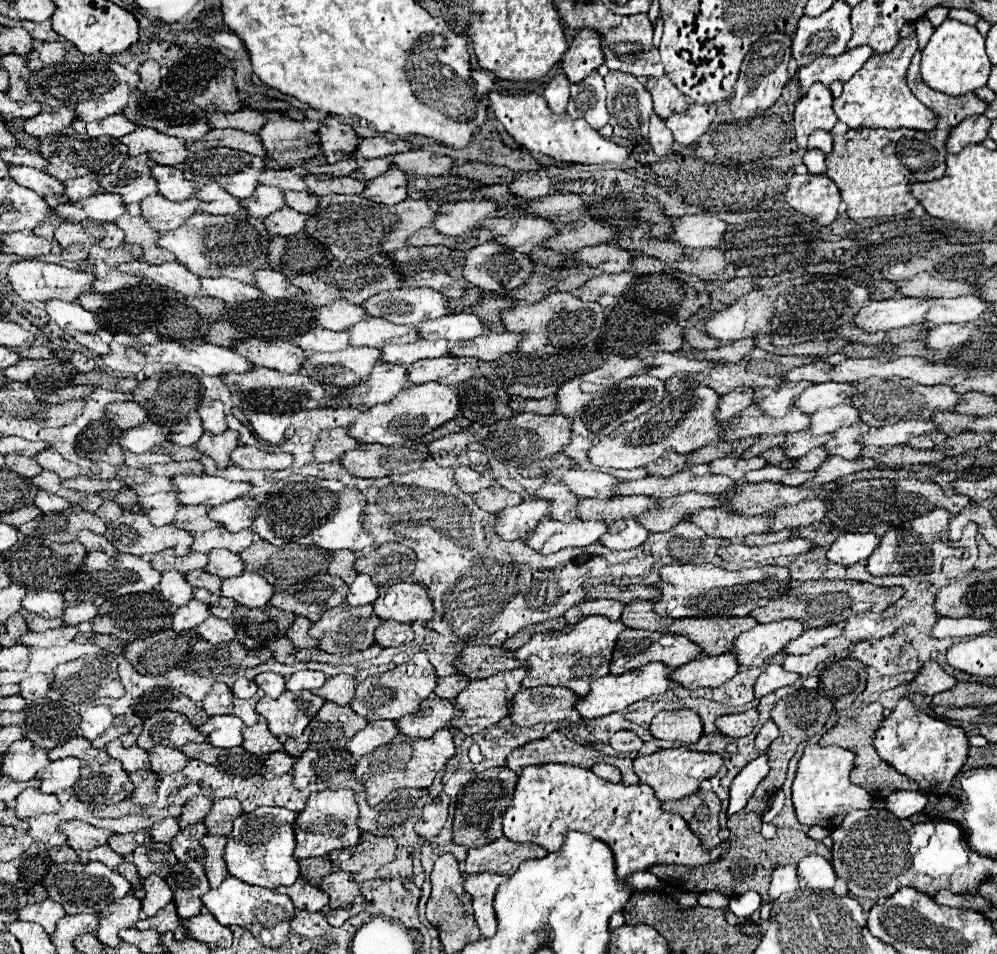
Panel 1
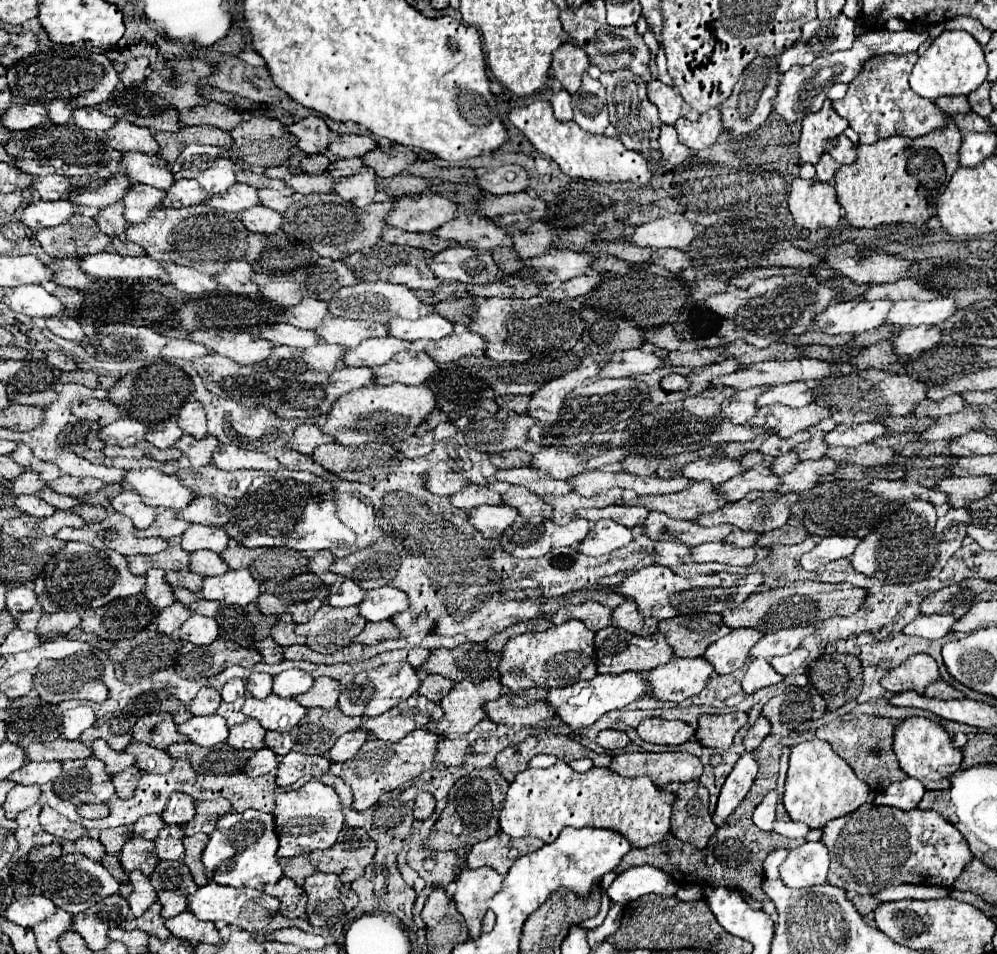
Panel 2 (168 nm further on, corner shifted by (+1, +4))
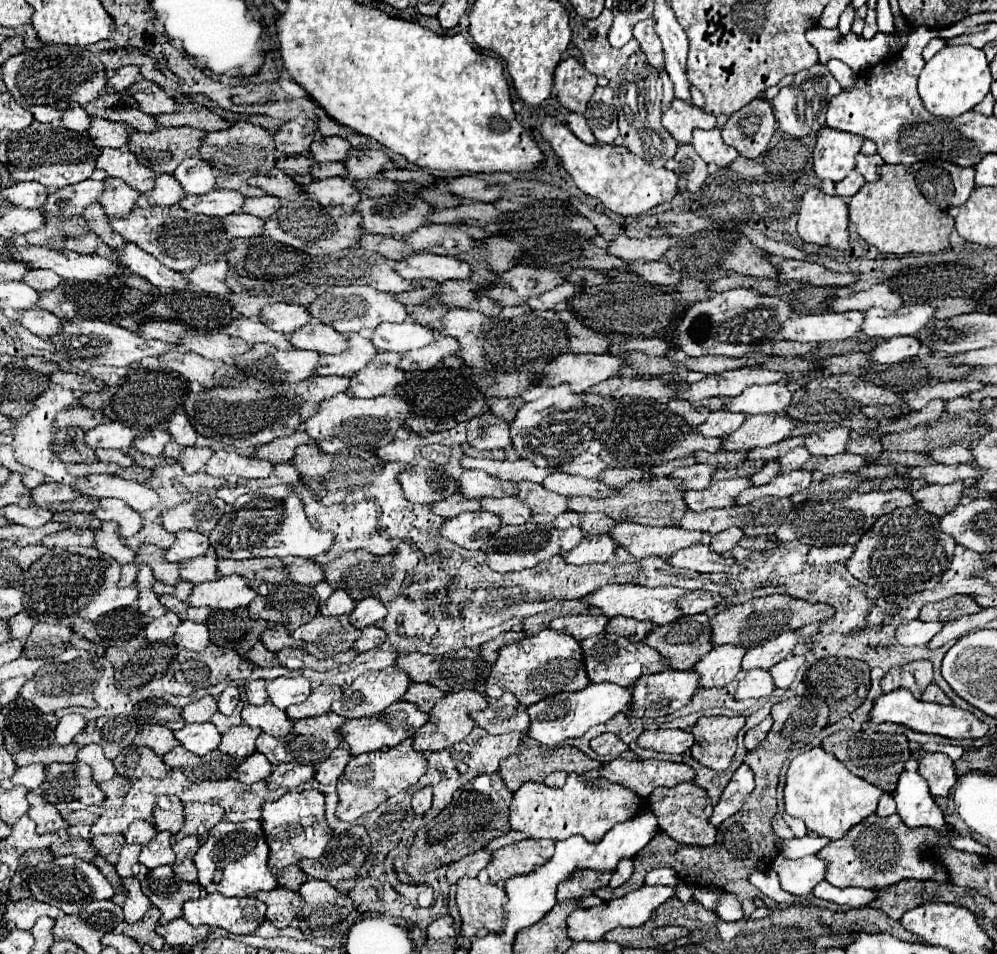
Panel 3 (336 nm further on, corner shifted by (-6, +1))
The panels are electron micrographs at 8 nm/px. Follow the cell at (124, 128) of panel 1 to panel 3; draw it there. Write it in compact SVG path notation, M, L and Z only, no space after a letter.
M71 103L69 109L65 109L65 113L61 117L63 127L71 129L71 131L77 131L77 133L85 133L87 127L89 127L89 121L91 121L91 117L77 103Z

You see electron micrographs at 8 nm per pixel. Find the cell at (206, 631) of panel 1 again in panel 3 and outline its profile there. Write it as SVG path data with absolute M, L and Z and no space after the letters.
M183 621L173 635L175 645L191 649L191 651L201 651L203 647L209 645L209 631L205 625L193 623L193 621Z

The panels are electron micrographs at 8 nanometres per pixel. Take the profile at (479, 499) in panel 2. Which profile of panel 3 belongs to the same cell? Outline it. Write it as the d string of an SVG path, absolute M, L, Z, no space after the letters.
M453 493L451 497L447 497L443 501L431 503L431 511L435 515L441 515L443 519L449 519L449 517L457 517L459 513L465 513L465 511L479 511L479 499L465 499L461 493Z

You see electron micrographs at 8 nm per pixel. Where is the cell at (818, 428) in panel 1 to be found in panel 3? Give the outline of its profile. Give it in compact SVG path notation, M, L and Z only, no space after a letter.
M753 415L739 431L723 437L725 451L751 451L755 447L769 447L783 441L801 421L791 421L781 415Z

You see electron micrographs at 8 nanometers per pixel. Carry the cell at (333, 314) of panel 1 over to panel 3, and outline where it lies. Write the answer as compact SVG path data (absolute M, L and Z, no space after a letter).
M289 303L267 305L261 309L259 317L267 327L271 327L271 331L281 331L281 333L293 333L295 329L311 321L311 315L303 305L289 305Z

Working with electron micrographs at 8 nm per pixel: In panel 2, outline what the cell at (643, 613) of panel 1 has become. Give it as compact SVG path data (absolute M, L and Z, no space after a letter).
M626 600L614 608L612 624L628 630L630 634L638 634L638 636L652 636L658 628L658 620L640 616L640 612L636 612L636 604L632 604L632 600Z

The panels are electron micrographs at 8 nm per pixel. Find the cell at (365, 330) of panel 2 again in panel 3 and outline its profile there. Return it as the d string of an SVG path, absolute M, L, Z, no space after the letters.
M307 323L299 331L293 331L287 335L291 339L291 345L295 349L307 349L307 351L317 351L321 355L327 353L339 353L347 347L347 339L337 333L331 327L325 327L323 323Z

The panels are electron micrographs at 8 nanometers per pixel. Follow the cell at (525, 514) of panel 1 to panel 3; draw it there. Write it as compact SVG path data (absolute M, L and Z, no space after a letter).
M475 511L475 513L461 513L457 517L451 517L441 527L441 537L457 543L463 549L481 549L489 535L493 535L499 529L501 521L497 515Z

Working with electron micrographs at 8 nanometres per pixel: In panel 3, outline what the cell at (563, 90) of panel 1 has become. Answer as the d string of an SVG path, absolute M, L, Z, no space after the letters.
M569 113L567 123L569 123L569 129L573 131L573 135L577 135L583 143L587 143L587 145L597 145L597 143L599 143L599 141L595 139L595 135L591 133L591 129L587 127L587 121L585 121L583 115Z

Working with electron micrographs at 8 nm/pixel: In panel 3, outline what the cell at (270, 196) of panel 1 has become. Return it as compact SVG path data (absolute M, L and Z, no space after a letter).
M215 189L207 195L185 195L179 201L179 207L191 211L191 213L201 213L209 217L225 217L231 213L239 213L245 197L237 191L227 191L227 189Z

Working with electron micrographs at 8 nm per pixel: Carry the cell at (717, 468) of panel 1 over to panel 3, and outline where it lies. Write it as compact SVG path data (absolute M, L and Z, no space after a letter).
M691 465L691 467L679 467L671 473L673 479L681 481L683 489L707 489L711 483L711 473L715 471L713 465Z

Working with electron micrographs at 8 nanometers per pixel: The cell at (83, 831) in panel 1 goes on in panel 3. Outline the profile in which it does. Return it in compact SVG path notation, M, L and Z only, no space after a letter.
M29 791L27 801L29 801L27 815L35 821L39 835L43 835L43 833L57 833L59 829L67 829L67 823L63 821L63 817L55 809L55 805L47 803L39 795L39 791Z

